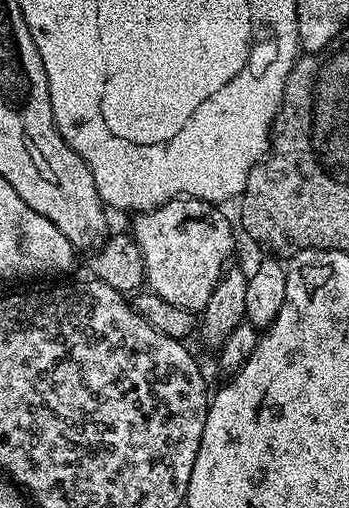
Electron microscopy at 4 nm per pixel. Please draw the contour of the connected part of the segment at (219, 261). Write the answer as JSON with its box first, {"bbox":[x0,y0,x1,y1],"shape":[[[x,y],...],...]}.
{"bbox":[132,197,234,313],"shape":[[[183,197],[133,216],[132,234],[144,257],[149,290],[195,313],[208,305],[208,297],[212,297],[212,289],[216,289],[216,281],[220,281],[234,251],[234,231],[222,210],[203,199]]]}

